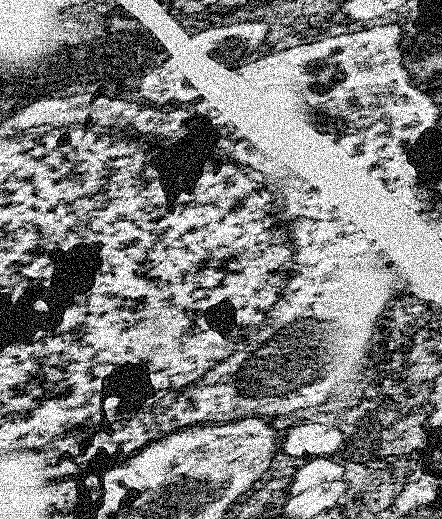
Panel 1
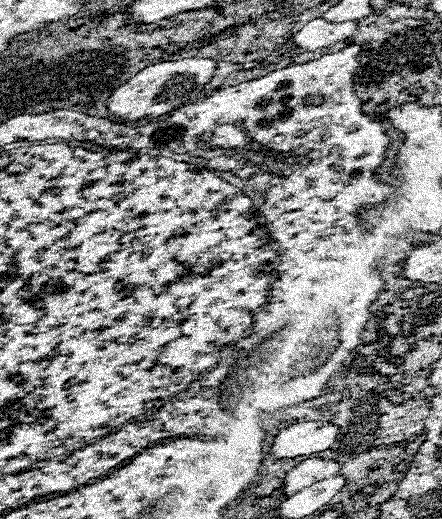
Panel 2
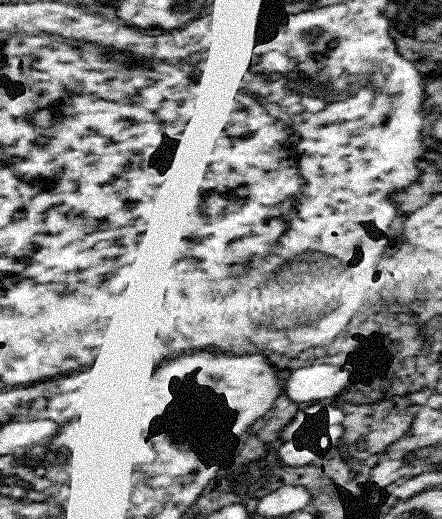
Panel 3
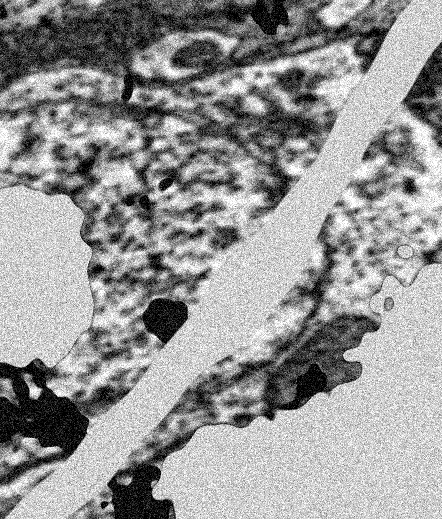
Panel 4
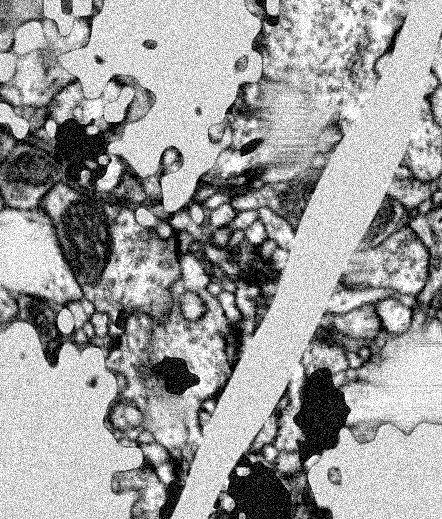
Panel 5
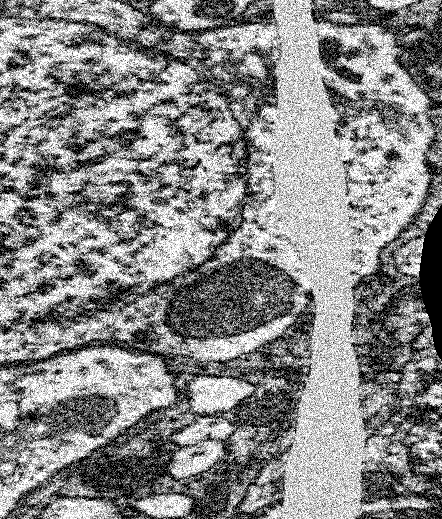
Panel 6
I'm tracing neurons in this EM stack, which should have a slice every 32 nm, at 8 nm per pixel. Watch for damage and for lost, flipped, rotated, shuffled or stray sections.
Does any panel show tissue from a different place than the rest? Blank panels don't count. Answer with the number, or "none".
5

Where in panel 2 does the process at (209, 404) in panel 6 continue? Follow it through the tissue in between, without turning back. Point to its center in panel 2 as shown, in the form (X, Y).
(303, 439)

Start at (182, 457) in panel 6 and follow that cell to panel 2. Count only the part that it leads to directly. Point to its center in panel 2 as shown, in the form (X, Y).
(297, 507)

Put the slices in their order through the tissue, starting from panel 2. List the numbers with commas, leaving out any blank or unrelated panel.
2, 1, 3, 4, 6

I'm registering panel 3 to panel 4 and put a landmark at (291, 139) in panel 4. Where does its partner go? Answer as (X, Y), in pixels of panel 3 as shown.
(306, 99)

